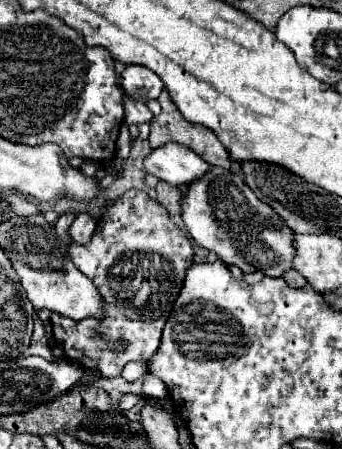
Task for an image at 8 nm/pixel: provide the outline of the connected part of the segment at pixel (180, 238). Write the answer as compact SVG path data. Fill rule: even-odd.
M131 189L125 195L121 195L115 201L115 205L107 207L107 211L103 215L101 231L95 233L93 239L85 245L73 243L69 247L69 255L71 255L71 261L75 263L75 267L83 275L91 277L93 283L97 285L99 293L103 295L105 317L103 317L103 321L95 321L95 319L73 321L73 319L53 313L53 317L51 317L53 337L63 343L67 357L73 361L79 361L87 369L99 371L103 377L119 377L123 367L129 361L151 359L151 355L159 347L159 339L161 339L161 331L167 321L167 315L179 295L179 289L183 287L185 273L187 273L189 265L193 263L193 245L187 239L185 231L181 231L171 221L167 209L159 201L151 199L145 191ZM115 343L123 343L123 349L119 353L111 351L111 345L115 345Z

